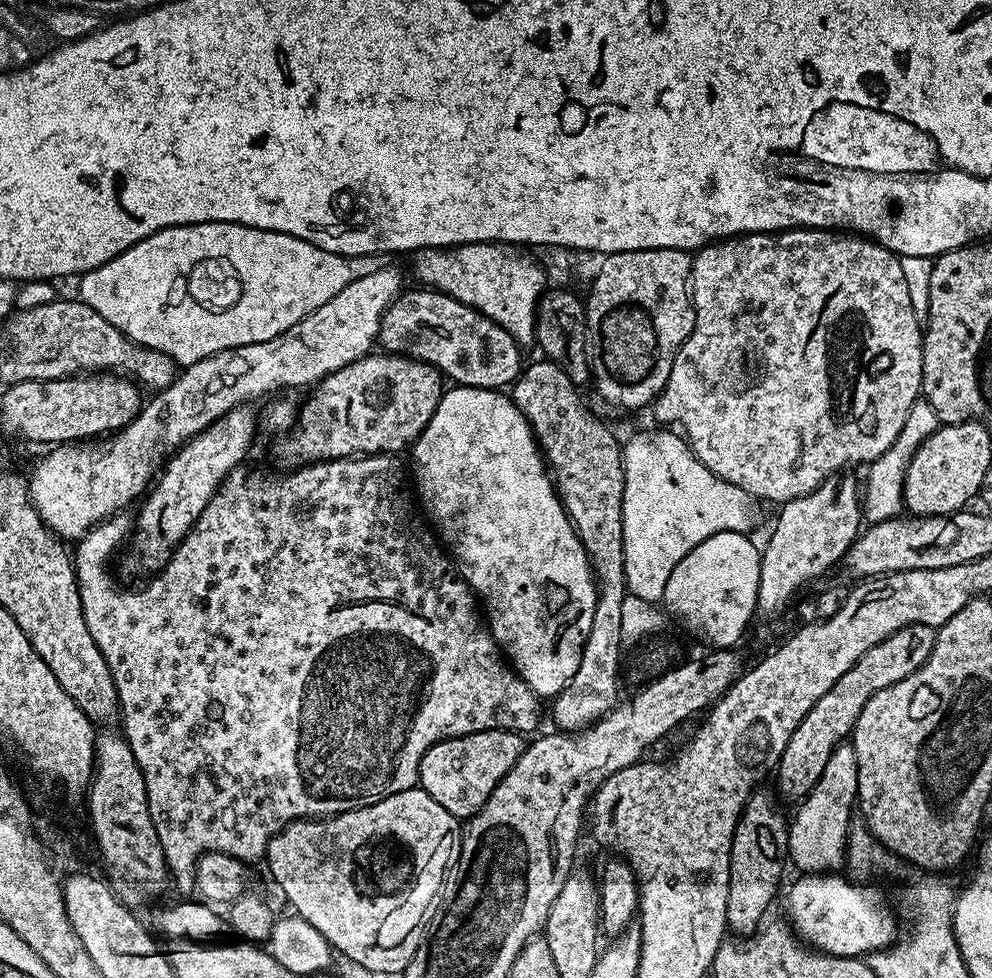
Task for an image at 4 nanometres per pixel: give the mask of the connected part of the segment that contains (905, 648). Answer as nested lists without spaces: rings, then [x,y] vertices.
[[[911,624],[878,642],[814,706],[810,706],[810,714],[798,722],[798,730],[790,734],[790,742],[786,742],[786,750],[782,754],[779,764],[774,769],[776,784],[780,787],[779,795],[785,796],[788,800],[799,802],[814,790],[816,783],[822,778],[822,770],[826,770],[826,761],[830,759],[830,754],[839,744],[845,743],[851,737],[852,728],[858,722],[858,714],[862,714],[862,706],[870,702],[878,690],[886,690],[886,686],[894,686],[894,682],[902,682],[914,670],[918,670],[930,658],[932,647],[936,641],[936,629],[925,624]]]

